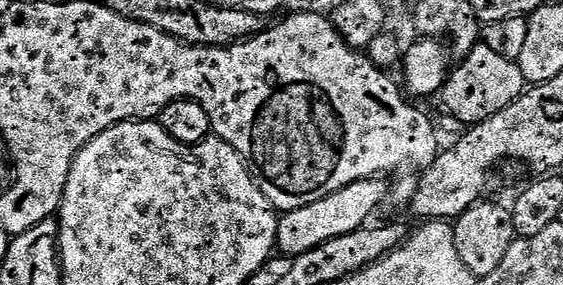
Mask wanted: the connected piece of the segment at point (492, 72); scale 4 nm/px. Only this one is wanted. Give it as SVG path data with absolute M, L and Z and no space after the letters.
M476 46L466 54L459 69L452 71L443 85L441 101L463 123L472 126L488 120L513 105L527 90L522 67L507 60L488 46Z

